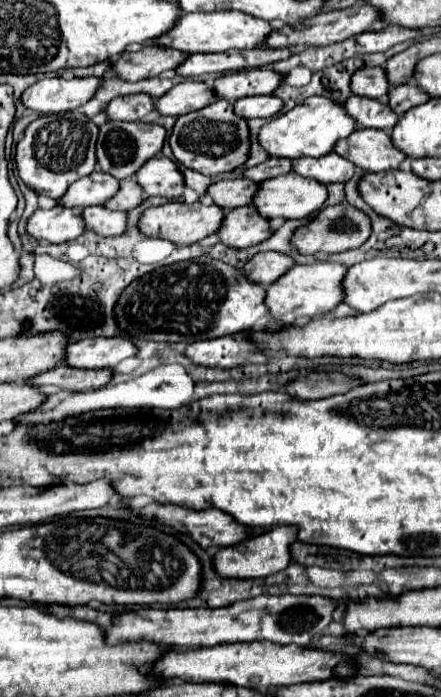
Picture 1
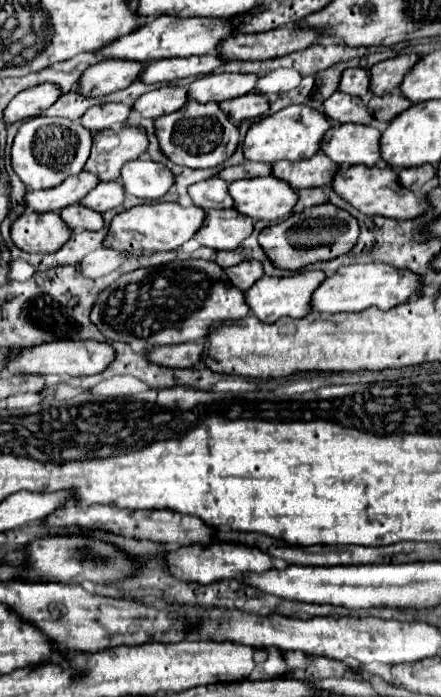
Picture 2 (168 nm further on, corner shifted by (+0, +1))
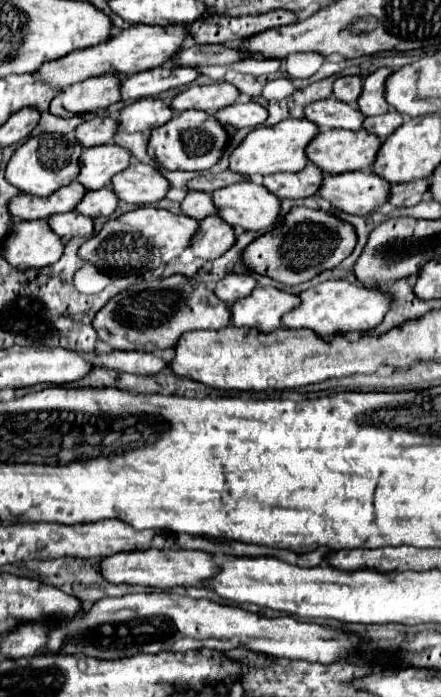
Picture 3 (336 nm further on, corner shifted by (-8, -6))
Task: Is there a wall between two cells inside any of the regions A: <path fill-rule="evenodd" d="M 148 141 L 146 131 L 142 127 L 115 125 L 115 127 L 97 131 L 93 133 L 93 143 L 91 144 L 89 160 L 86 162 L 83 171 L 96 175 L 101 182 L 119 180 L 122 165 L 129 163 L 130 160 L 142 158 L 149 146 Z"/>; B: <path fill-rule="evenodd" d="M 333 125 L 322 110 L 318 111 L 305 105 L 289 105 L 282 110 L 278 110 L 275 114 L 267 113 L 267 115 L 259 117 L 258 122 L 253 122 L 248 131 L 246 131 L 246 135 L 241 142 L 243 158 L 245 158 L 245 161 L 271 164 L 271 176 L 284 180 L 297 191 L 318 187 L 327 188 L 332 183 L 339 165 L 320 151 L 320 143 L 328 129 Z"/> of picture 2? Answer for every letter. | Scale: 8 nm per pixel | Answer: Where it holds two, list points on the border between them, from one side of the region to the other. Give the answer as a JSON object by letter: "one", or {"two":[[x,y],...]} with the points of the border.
{"A":"one","B":{"two":[[319,151],[297,162],[281,159],[271,164]]}}

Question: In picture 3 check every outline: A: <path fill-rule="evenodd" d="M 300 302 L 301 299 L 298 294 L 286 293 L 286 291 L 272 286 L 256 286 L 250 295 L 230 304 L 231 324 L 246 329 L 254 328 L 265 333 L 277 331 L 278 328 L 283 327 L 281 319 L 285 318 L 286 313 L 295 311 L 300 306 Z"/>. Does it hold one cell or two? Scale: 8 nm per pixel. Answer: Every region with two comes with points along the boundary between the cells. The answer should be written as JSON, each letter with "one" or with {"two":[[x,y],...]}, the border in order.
{"A":"one"}

